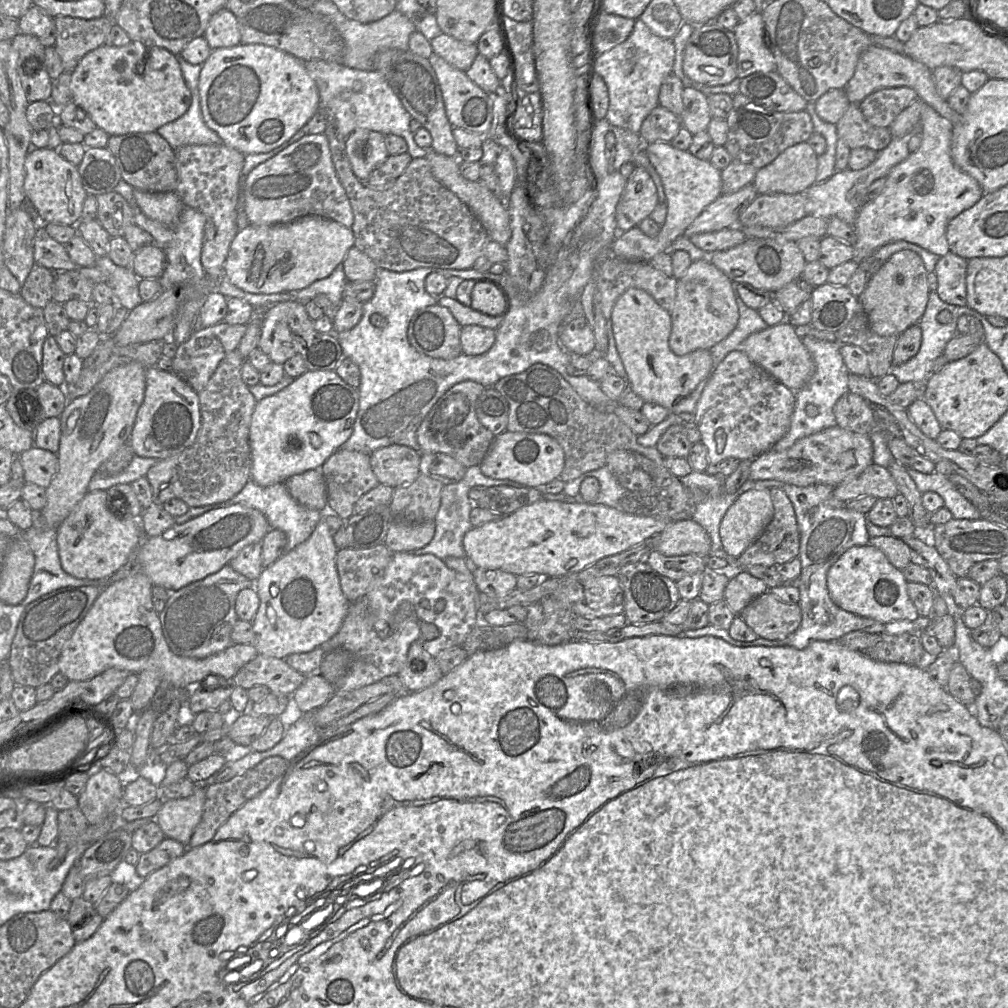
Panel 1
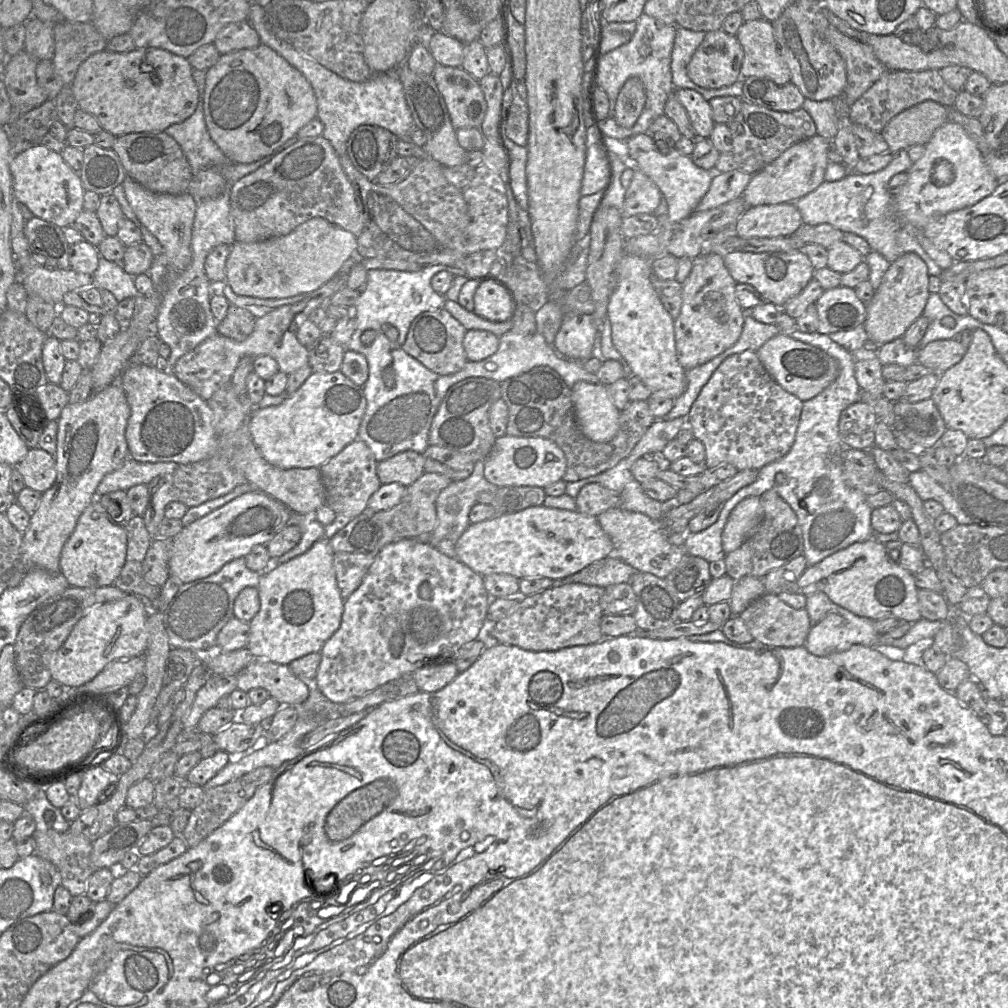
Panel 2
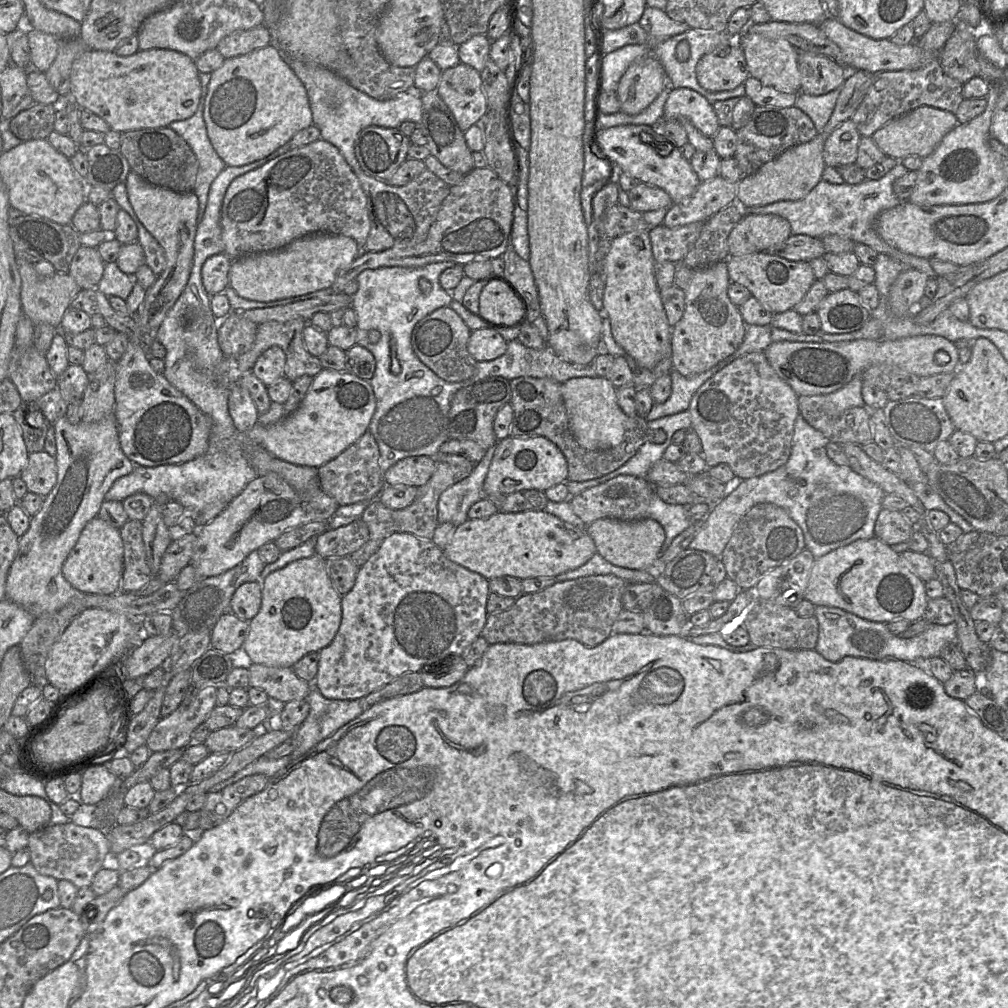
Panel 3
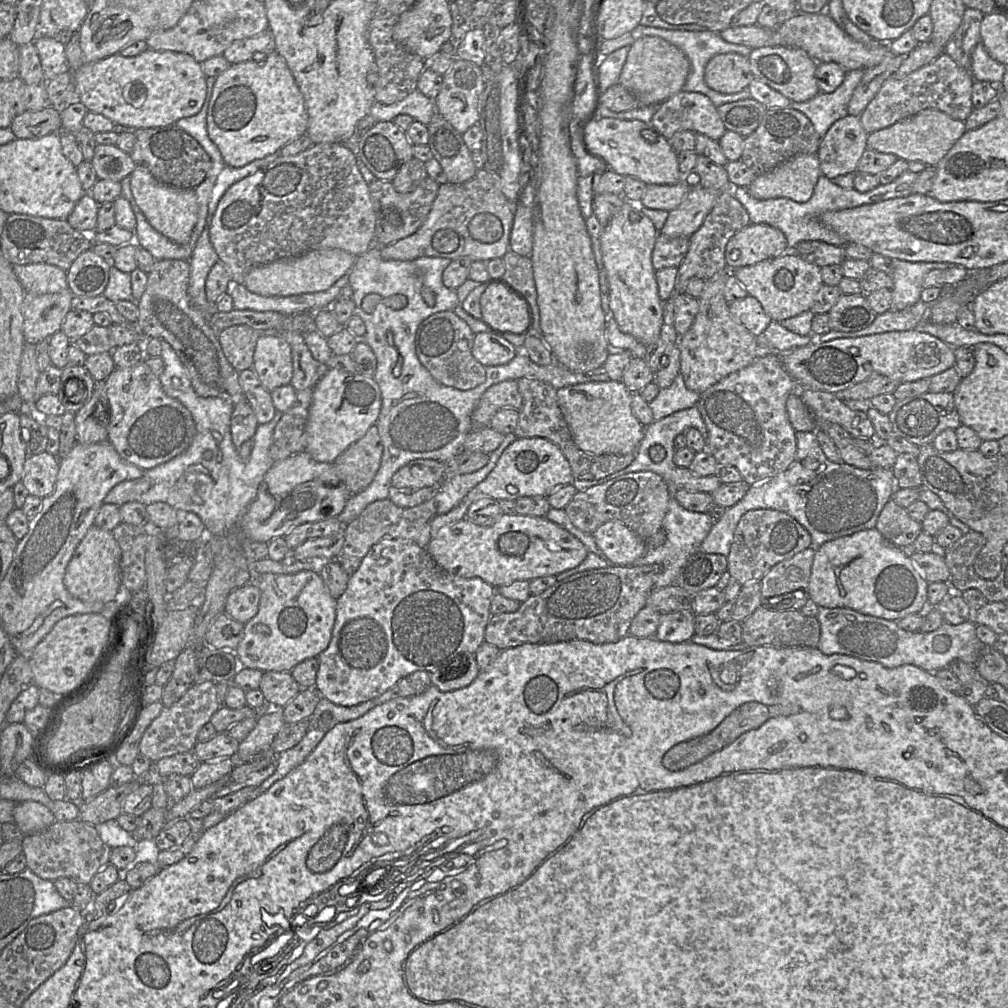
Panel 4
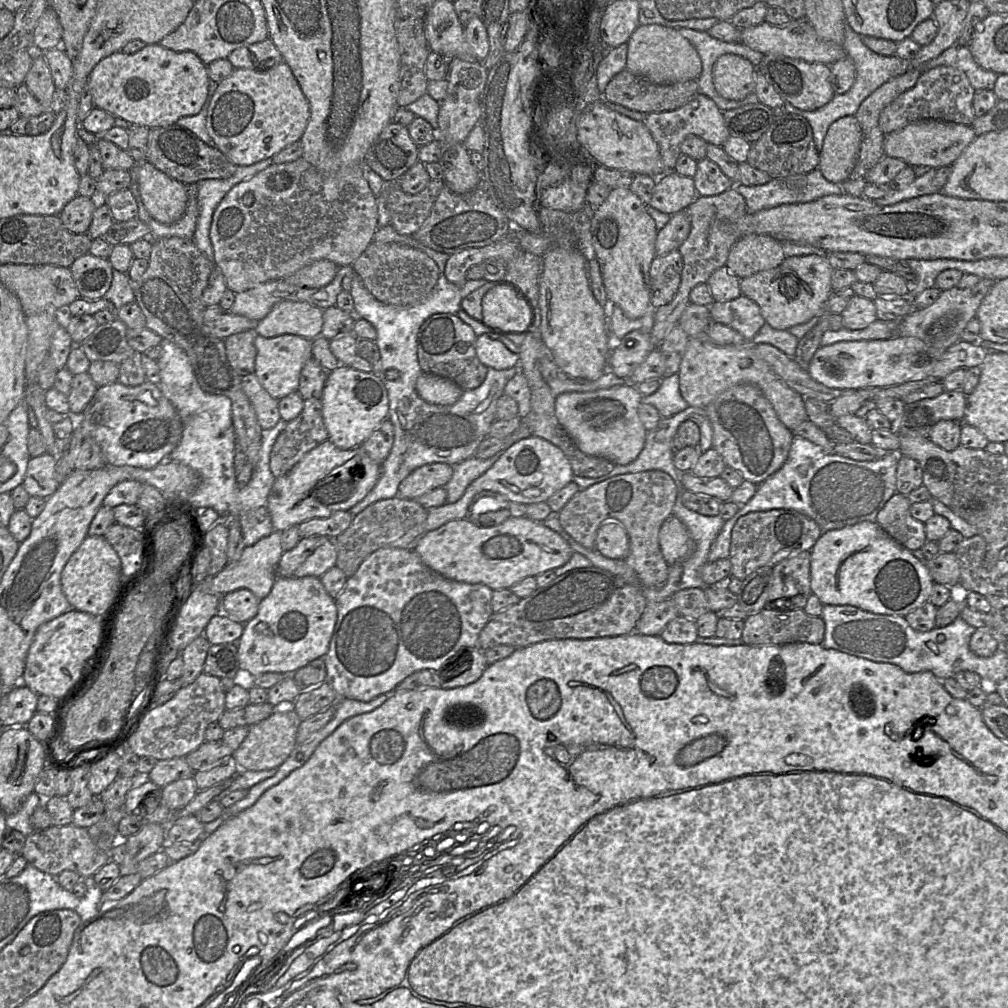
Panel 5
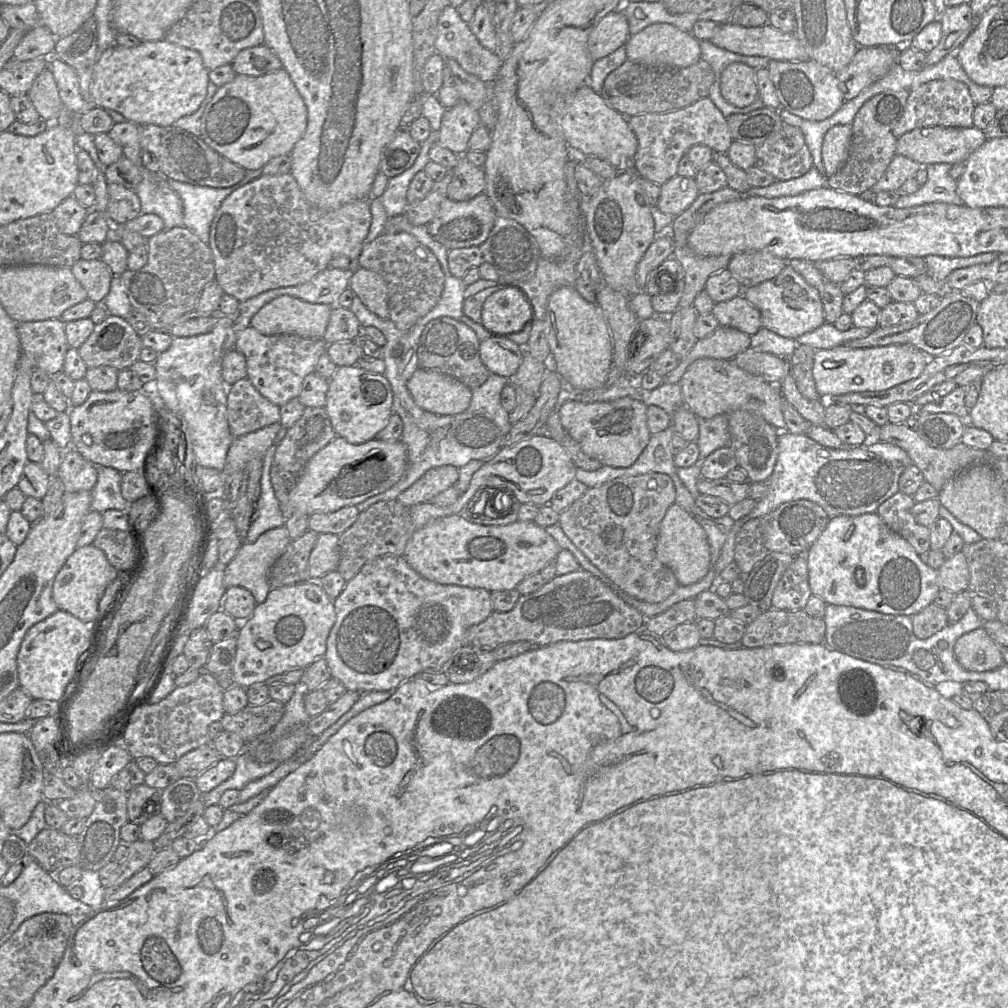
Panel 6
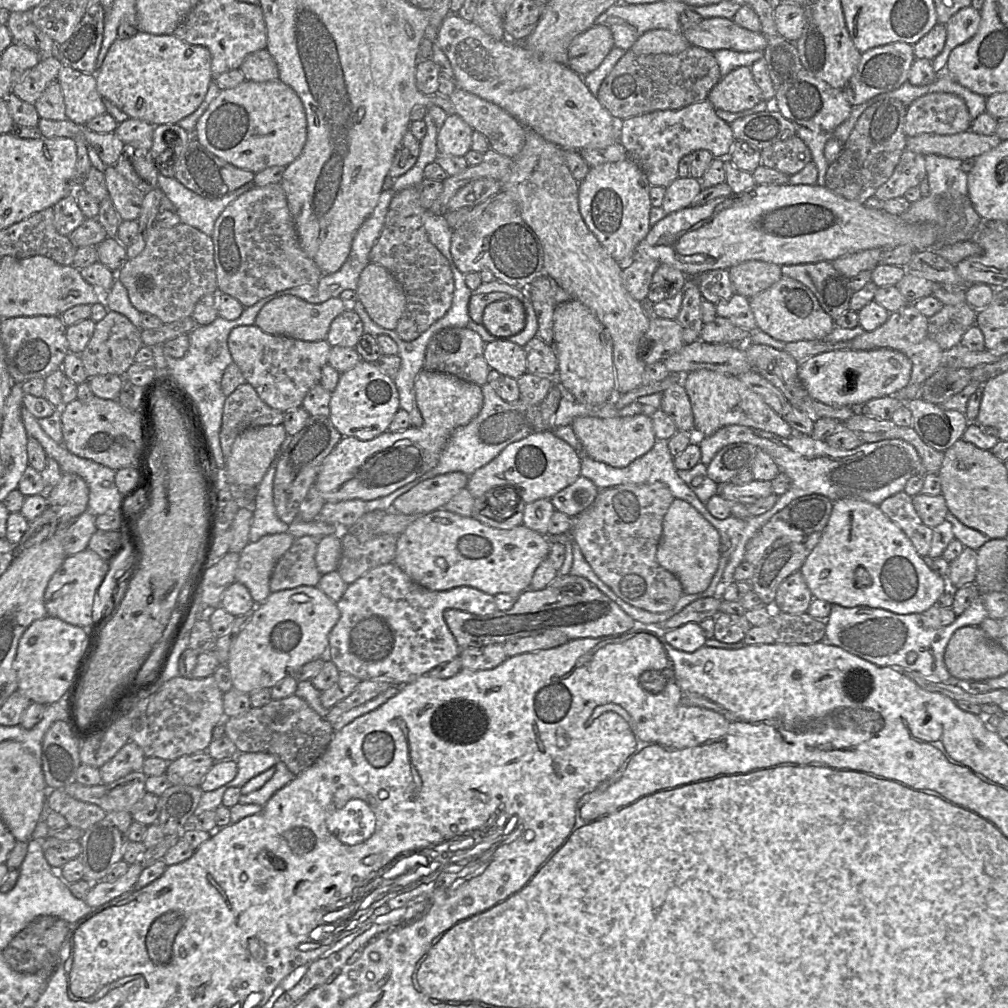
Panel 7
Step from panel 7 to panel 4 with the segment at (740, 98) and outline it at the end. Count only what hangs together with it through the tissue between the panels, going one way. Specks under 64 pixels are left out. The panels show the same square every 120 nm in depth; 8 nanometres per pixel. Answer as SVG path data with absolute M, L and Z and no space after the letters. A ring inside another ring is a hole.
M737 53L717 54L704 71L707 86L722 94L734 94L748 88L755 78L748 57Z

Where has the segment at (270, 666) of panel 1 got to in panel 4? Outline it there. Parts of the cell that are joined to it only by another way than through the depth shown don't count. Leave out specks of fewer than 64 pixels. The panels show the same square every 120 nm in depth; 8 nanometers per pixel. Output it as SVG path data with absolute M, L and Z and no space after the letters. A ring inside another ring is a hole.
M265 671L259 689L267 703L285 707L302 688L294 680L291 672Z

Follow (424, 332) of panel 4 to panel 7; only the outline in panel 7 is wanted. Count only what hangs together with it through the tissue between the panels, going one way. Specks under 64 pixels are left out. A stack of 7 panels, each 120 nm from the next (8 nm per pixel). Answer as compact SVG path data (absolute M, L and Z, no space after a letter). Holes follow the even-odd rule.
M467 327L441 329L432 336L427 345L423 368L453 375L467 382L482 386L487 383L490 371L490 367L484 358L484 345L485 343L481 337Z

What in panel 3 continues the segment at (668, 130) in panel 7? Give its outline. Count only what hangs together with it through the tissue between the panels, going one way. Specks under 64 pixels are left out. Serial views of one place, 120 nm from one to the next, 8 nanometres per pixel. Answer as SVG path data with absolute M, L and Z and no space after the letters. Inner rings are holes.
M690 88L671 89L663 120L688 119L702 134L714 137L720 128L713 105Z

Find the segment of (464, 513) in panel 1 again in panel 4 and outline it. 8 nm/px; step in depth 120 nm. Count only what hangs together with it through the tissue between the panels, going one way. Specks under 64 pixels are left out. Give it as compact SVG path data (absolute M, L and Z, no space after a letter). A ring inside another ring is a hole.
M514 433L506 435L499 447L490 454L487 464L478 471L443 479L436 487L434 495L437 514L446 514L455 508L475 486L489 475L504 450L516 439Z

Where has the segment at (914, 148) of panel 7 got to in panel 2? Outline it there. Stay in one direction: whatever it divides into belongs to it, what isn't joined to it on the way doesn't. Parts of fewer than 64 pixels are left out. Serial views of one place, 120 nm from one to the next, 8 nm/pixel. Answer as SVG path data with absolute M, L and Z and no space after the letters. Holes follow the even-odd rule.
M927 100L893 117L880 132L888 144L888 153L926 145L934 132L949 121L948 111L949 108Z

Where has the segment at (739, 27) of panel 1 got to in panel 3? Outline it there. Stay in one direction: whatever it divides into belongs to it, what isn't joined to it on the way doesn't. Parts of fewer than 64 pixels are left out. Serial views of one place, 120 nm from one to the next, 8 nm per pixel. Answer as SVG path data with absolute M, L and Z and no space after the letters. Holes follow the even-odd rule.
M744 32L736 40L744 52L750 77L779 92L801 93L797 48L785 40L770 40L758 34L745 34Z

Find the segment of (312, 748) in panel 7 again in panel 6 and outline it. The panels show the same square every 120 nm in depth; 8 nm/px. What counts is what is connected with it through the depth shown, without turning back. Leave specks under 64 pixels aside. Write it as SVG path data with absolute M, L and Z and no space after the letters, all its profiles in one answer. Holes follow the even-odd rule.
M269 699L260 706L247 705L236 714L224 714L223 730L239 735L245 743L270 732L284 714L285 704Z

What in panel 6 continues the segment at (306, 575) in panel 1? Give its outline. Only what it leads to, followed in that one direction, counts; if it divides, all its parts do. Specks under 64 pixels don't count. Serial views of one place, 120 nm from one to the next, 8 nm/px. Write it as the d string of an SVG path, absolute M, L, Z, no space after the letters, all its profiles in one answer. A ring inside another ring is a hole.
M306 580L271 588L263 603L256 603L252 615L239 623L232 668L234 683L247 689L254 683L294 669L305 669L324 656L327 638L336 622L333 600L319 581Z

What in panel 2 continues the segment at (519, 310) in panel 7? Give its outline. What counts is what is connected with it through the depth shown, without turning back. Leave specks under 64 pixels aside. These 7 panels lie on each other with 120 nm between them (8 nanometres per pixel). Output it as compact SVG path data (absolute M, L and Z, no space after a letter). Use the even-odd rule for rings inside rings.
M492 281L480 283L474 293L474 312L492 322L505 321L510 300L504 288Z

